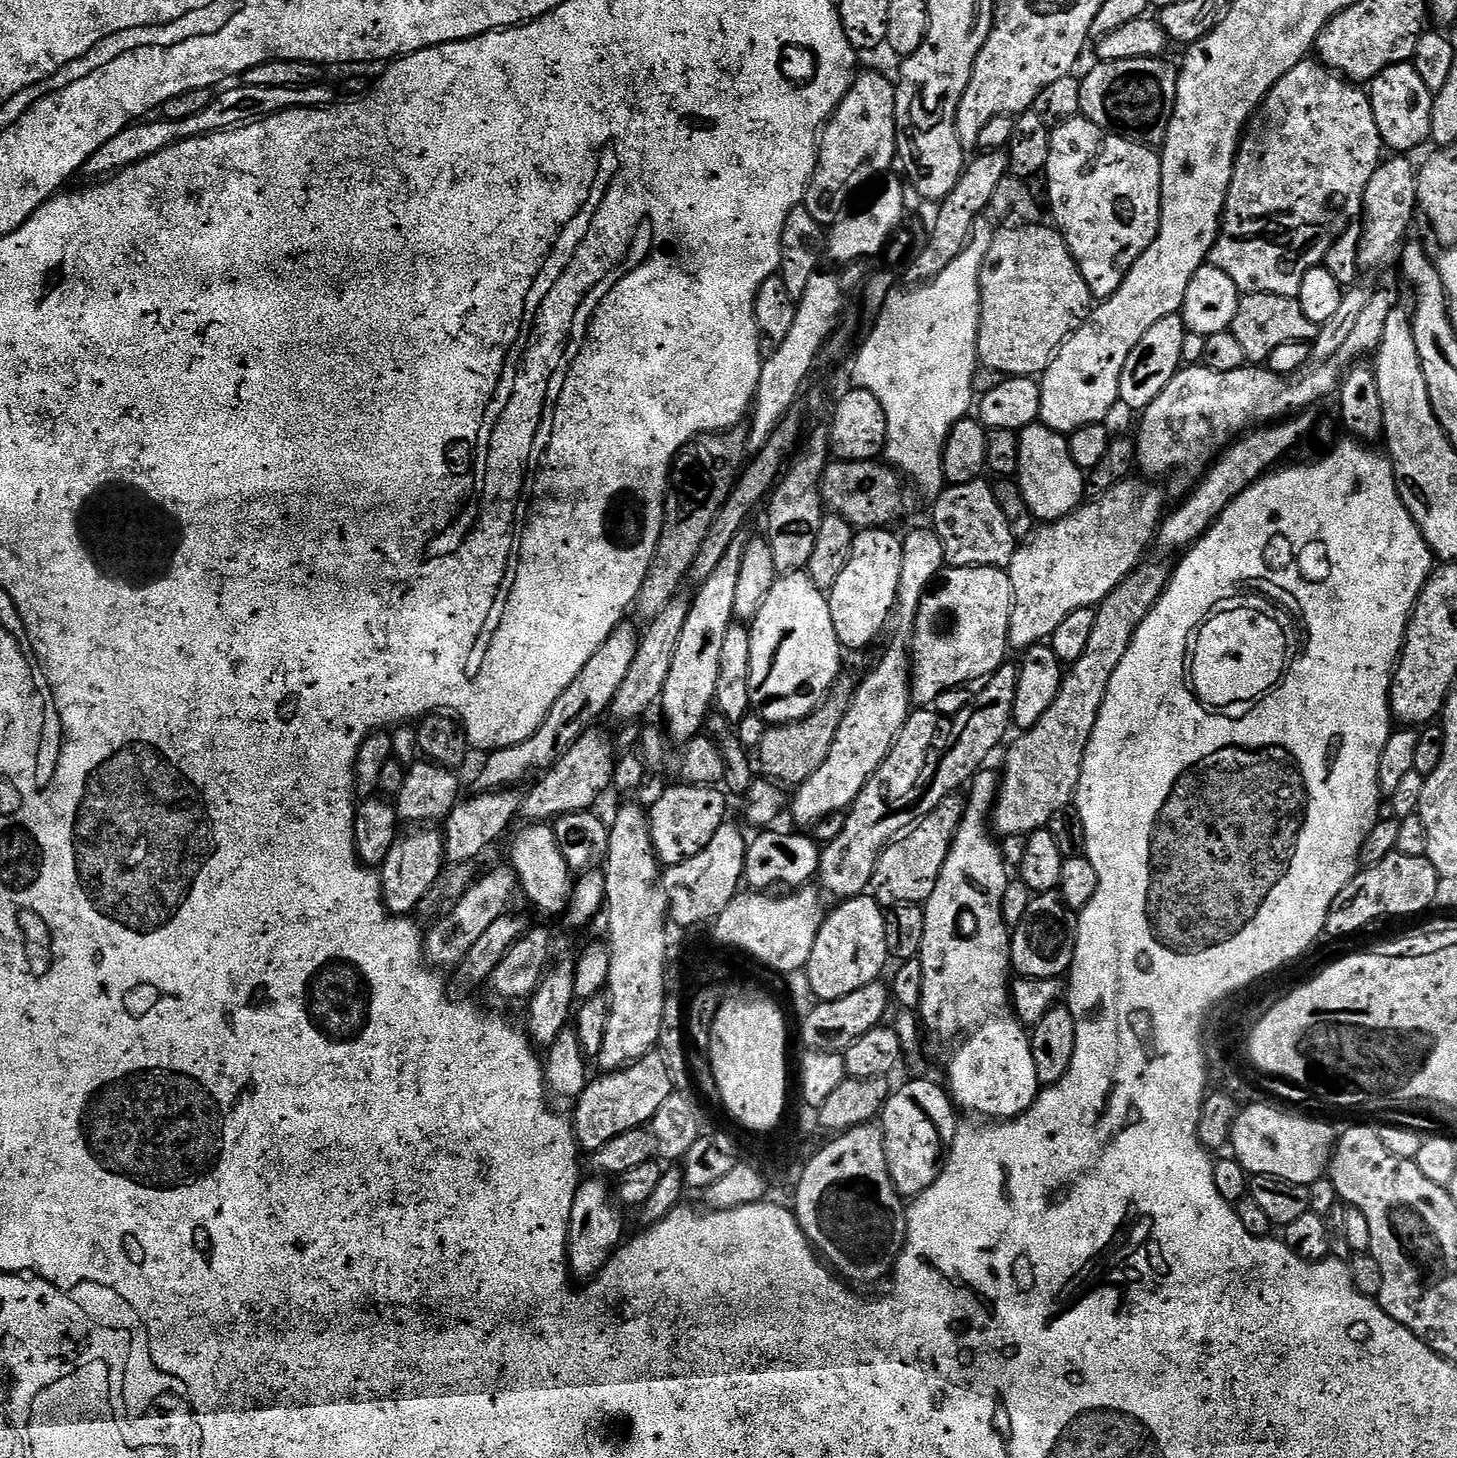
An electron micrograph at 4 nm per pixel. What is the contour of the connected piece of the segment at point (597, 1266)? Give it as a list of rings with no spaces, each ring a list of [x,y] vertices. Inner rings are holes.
[[[604,1178],[592,1179],[596,1180],[585,1179],[581,1183],[576,1191],[574,1206],[570,1210],[568,1271],[571,1279],[576,1282],[587,1282],[594,1279],[608,1265],[609,1258],[625,1239],[624,1220],[619,1212],[621,1209],[614,1199],[614,1192],[609,1181]]]

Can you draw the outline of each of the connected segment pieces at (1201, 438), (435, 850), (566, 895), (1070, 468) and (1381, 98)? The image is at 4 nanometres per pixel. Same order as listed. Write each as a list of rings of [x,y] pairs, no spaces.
[[[1377,287],[1372,293],[1370,302],[1366,302],[1362,315],[1358,317],[1358,322],[1355,324],[1350,338],[1346,338],[1346,343],[1342,345],[1342,350],[1338,350],[1333,359],[1317,363],[1315,365],[1317,368],[1310,369],[1308,373],[1305,371],[1299,378],[1279,376],[1277,372],[1270,372],[1264,366],[1245,366],[1238,370],[1226,370],[1225,372],[1210,370],[1203,366],[1181,367],[1180,371],[1174,374],[1174,378],[1170,378],[1170,382],[1166,382],[1162,394],[1158,394],[1158,398],[1154,398],[1154,402],[1150,402],[1150,406],[1142,409],[1141,416],[1144,417],[1140,420],[1140,429],[1134,433],[1136,462],[1139,471],[1148,478],[1165,476],[1168,479],[1166,492],[1169,497],[1183,498],[1187,496],[1193,485],[1211,468],[1212,461],[1237,436],[1259,425],[1287,417],[1289,414],[1299,414],[1309,409],[1312,406],[1310,404],[1326,399],[1331,392],[1333,395],[1339,389],[1342,379],[1340,364],[1348,366],[1367,357],[1364,356],[1367,352],[1368,355],[1375,353],[1377,346],[1382,342],[1382,329],[1386,326],[1386,318],[1390,318],[1390,310],[1397,306],[1398,300],[1395,300],[1386,289]]]
[[[416,826],[409,836],[397,835],[390,854],[379,869],[380,885],[384,891],[384,906],[393,916],[408,916],[415,913],[427,894],[446,867],[444,855],[444,834],[432,826]]]
[[[528,822],[525,828],[512,840],[512,861],[510,866],[515,872],[519,887],[528,895],[530,903],[541,908],[548,916],[556,916],[568,907],[568,900],[572,897],[572,886],[574,883],[574,872],[569,868],[566,858],[559,849],[558,838],[555,837],[553,825],[548,822]]]
[[[1042,423],[1031,424],[1021,430],[1018,446],[1018,481],[1024,504],[1037,516],[1037,521],[1061,520],[1081,504],[1085,503],[1086,472],[1070,458],[1068,436],[1050,430]]]
[[[1411,62],[1392,64],[1382,74],[1370,81],[1370,95],[1374,122],[1378,122],[1380,136],[1385,145],[1396,154],[1412,154],[1423,140],[1430,137],[1430,114],[1432,113],[1433,93],[1418,78],[1418,70]]]

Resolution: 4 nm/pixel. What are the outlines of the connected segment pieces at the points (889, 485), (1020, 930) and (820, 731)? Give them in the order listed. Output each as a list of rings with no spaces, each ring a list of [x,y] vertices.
[[[833,459],[822,474],[820,497],[829,513],[846,518],[853,529],[892,526],[908,508],[908,492],[904,489],[904,484],[906,485],[905,477],[880,460],[850,462]]]
[[[1059,891],[1033,895],[1022,922],[1014,926],[1010,936],[1010,964],[1020,976],[1054,980],[1071,969],[1076,949],[1076,920],[1073,909],[1066,906]]]
[[[848,674],[841,675],[827,696],[809,716],[794,720],[789,724],[773,724],[765,727],[762,742],[758,749],[760,764],[764,767],[763,775],[781,785],[799,786],[806,782],[826,762],[826,754],[830,754],[830,746],[834,746],[834,738],[838,738],[838,726],[842,726],[842,718],[846,718],[846,710],[856,692],[857,681],[851,680]]]

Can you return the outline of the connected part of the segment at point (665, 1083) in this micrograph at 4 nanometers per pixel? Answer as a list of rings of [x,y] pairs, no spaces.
[[[659,1050],[647,1052],[640,1060],[621,1068],[619,1072],[605,1072],[597,1077],[597,1080],[596,1077],[589,1079],[582,1094],[576,1097],[576,1116],[571,1117],[576,1143],[588,1154],[606,1146],[610,1138],[626,1134],[626,1130],[645,1127],[654,1114],[658,1114],[658,1106],[662,1106],[662,1102],[666,1102],[674,1091],[666,1058]]]

